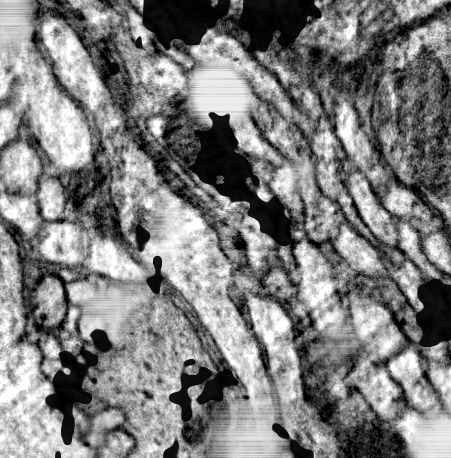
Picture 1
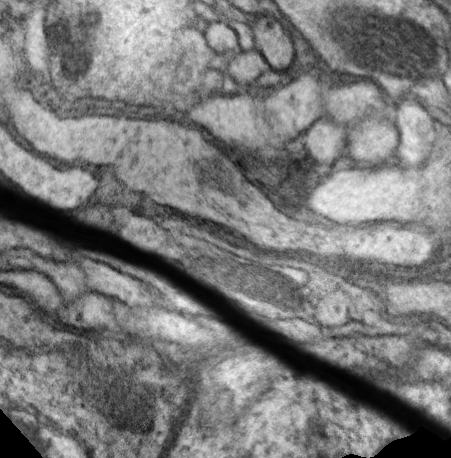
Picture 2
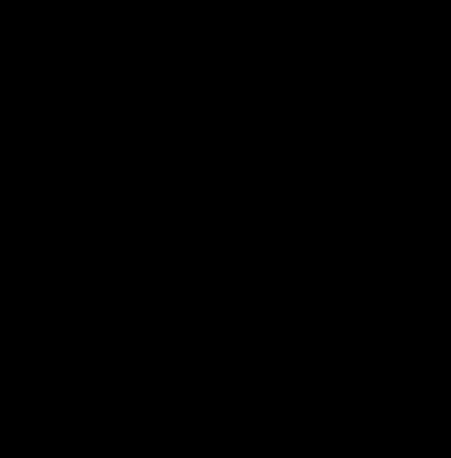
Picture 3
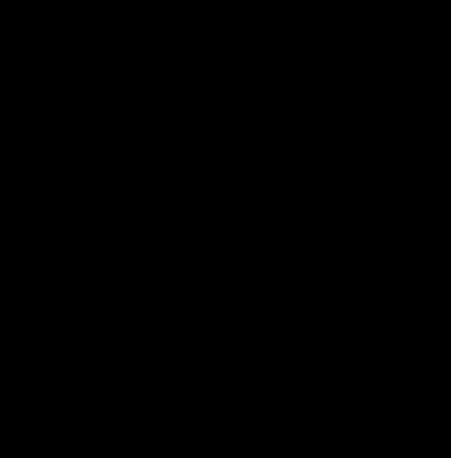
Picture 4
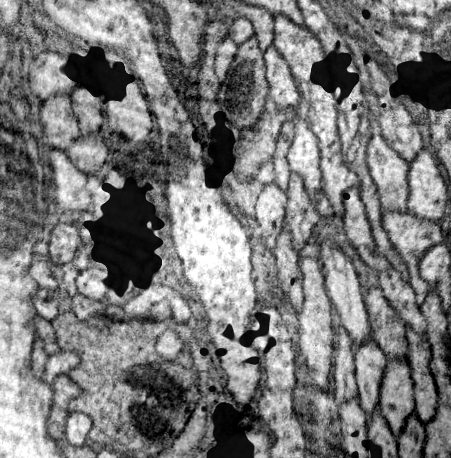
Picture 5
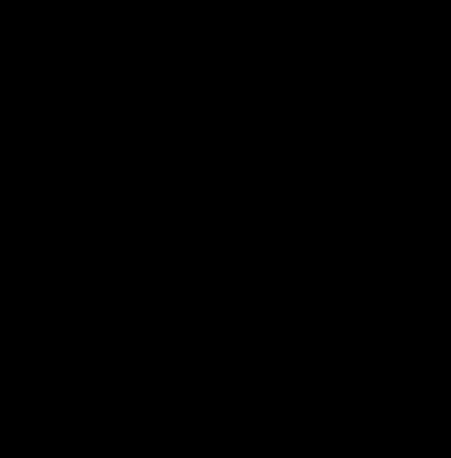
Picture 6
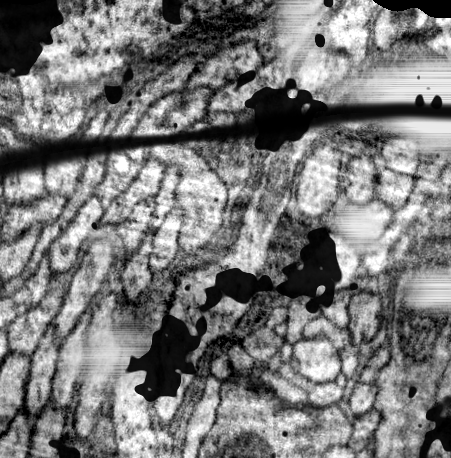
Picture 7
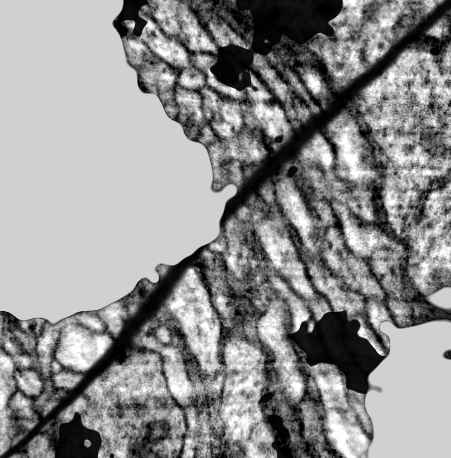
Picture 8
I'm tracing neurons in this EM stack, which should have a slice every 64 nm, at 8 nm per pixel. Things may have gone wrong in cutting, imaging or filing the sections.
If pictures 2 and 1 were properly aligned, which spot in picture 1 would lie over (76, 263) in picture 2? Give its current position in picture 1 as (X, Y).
(386, 237)

